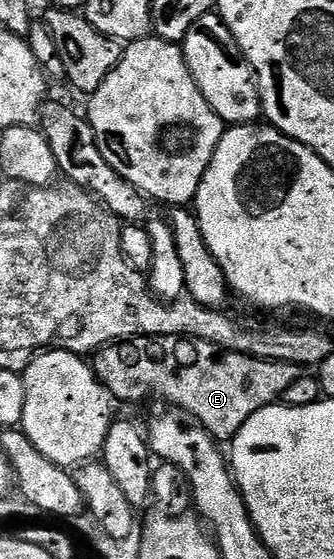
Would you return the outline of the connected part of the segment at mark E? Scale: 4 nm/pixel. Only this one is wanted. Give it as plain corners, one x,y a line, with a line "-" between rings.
136,336
132,342
115,342
98,349
92,356
92,367
99,382
109,390
115,401
146,400
149,396
159,396
171,400
175,409
194,417
215,441
233,441
234,436
260,410
270,404
277,404
288,390
304,374
304,369
292,362
276,362
224,350
212,342
204,342
191,336

